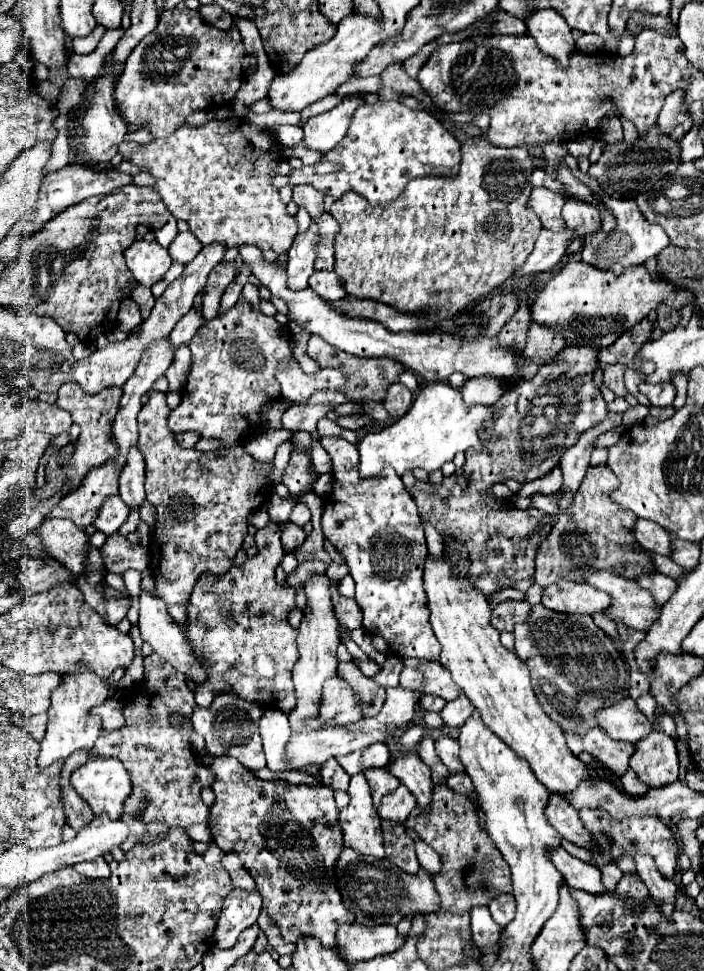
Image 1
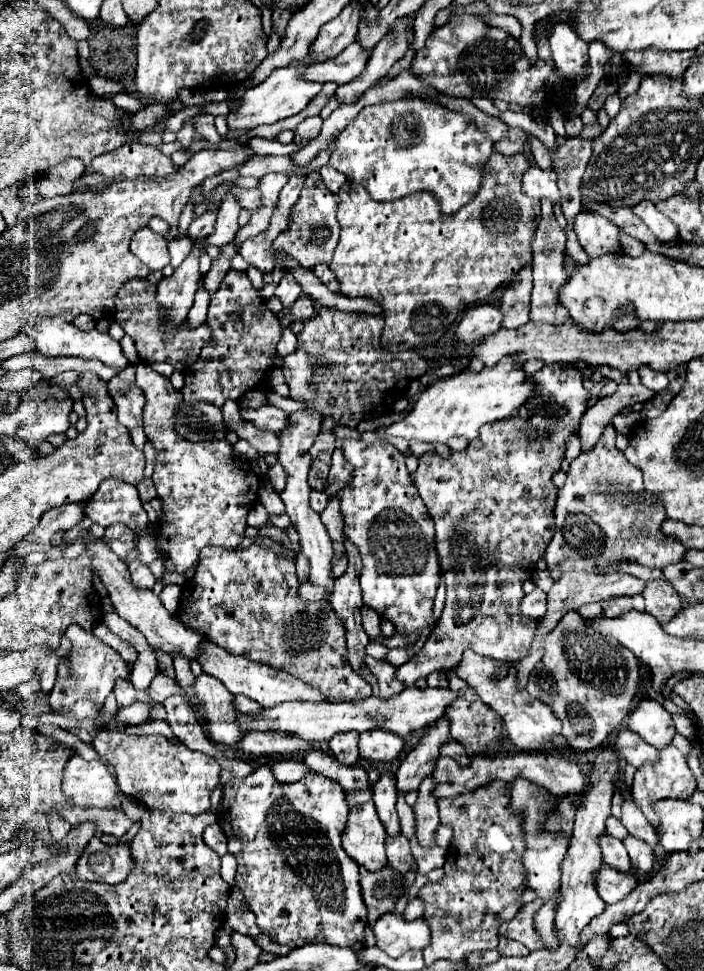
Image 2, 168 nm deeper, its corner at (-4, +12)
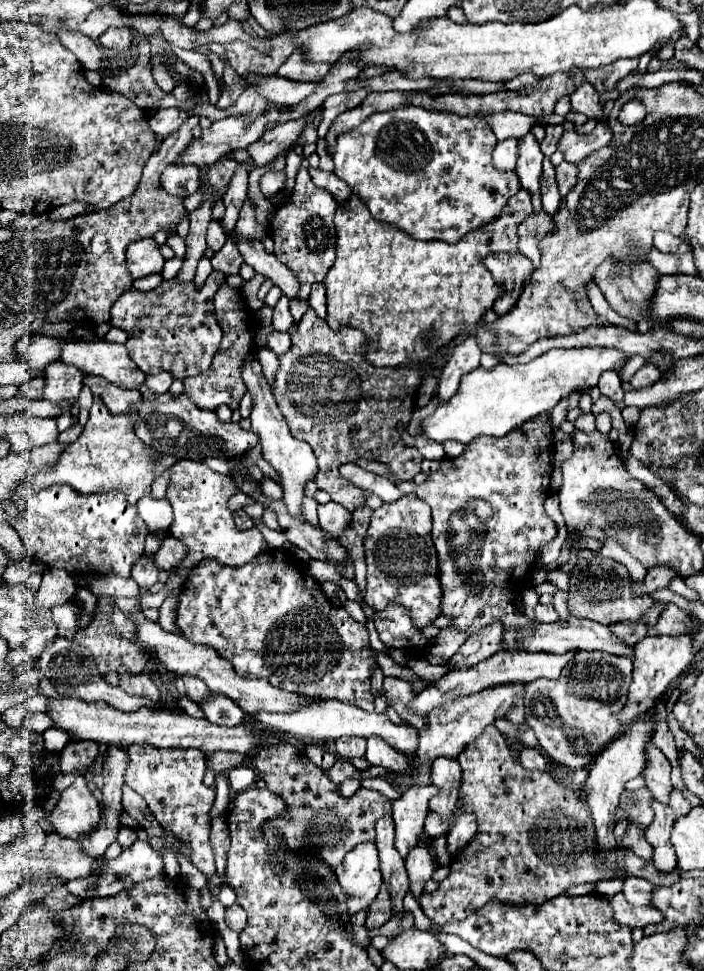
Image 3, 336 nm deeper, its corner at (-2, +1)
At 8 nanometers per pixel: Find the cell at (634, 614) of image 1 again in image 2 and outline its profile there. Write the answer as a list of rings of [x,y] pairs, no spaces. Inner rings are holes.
[[[650,581],[642,597],[646,599],[646,613],[656,617],[660,625],[668,623],[682,609],[682,599],[668,581]]]

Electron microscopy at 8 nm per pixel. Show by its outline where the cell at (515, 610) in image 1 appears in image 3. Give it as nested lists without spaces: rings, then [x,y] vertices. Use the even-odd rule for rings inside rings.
[[[538,604],[536,610],[534,610],[534,620],[538,620],[538,622],[556,622],[556,612],[550,606]]]

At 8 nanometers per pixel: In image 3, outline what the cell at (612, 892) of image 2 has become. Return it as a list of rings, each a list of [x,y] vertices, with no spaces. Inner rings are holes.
[[[622,892],[610,896],[608,902],[614,910],[614,920],[618,924],[628,926],[628,928],[644,928],[648,924],[662,922],[662,914],[656,908],[652,908],[652,906],[632,906],[630,902],[626,902]]]

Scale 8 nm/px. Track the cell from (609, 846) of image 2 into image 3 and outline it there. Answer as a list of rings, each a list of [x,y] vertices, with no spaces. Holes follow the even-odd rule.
[[[626,876],[624,878],[624,896],[630,904],[634,906],[642,906],[648,904],[650,906],[650,892],[652,892],[652,884],[644,878],[638,876]]]

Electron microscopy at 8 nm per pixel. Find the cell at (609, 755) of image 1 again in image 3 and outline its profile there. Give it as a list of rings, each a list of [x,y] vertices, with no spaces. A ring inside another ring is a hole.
[[[648,742],[646,744],[646,768],[642,770],[642,776],[644,776],[646,786],[652,792],[652,796],[662,802],[666,802],[670,786],[672,786],[672,782],[668,780],[668,766],[672,766],[672,764],[662,754],[662,750],[658,746],[654,746],[652,742]]]

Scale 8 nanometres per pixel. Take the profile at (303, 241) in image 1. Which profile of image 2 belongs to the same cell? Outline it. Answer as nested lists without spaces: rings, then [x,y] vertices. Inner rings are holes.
[[[288,273],[288,275],[284,275],[282,277],[282,281],[280,281],[280,285],[276,287],[276,293],[274,293],[280,301],[282,301],[282,305],[284,305],[284,309],[288,309],[288,307],[292,307],[292,303],[300,297],[300,285],[294,281],[294,277]]]

